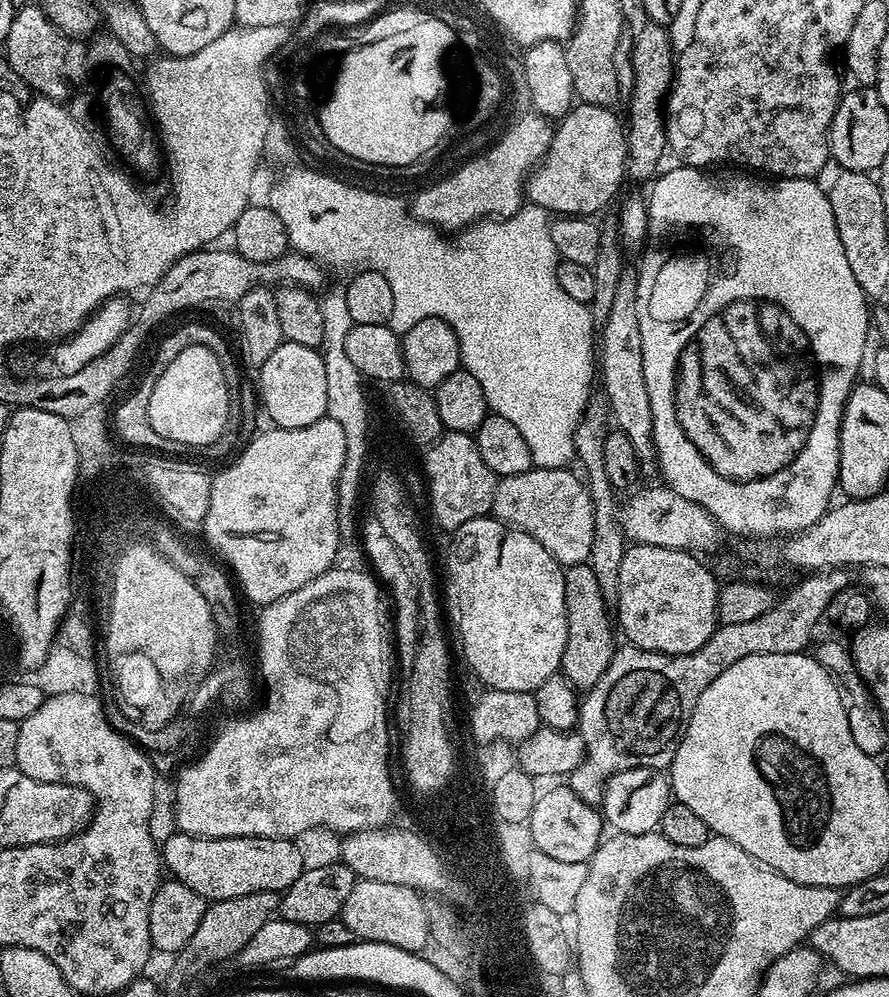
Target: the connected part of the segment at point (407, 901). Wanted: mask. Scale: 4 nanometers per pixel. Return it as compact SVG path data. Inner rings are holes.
M357 879L354 890L350 890L350 898L346 898L342 919L361 941L389 944L407 952L423 953L429 939L425 897L413 888L394 886L394 882Z

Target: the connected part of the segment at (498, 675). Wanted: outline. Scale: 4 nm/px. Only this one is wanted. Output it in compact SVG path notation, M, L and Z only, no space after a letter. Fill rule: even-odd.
M491 515L476 516L462 527L451 533L452 545L448 548L448 585L444 592L448 595L446 612L452 615L452 624L460 635L460 648L464 651L463 663L472 669L488 690L518 690L519 692L535 693L549 678L560 672L562 650L566 650L566 610L564 609L564 568L550 553L540 545L530 534L509 528Z

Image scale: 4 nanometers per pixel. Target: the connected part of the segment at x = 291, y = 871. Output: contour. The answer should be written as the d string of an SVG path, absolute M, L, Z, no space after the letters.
M173 831L173 836L162 840L162 864L175 879L181 880L205 900L238 898L242 894L254 894L262 890L283 893L304 873L300 845L295 839L262 838L261 836L235 836L234 838L210 838L191 836L189 832Z

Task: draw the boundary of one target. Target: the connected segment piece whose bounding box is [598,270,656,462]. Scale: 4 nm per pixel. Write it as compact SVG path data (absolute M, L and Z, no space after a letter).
M628 270L620 276L610 318L606 318L606 326L598 332L598 376L604 379L602 392L608 398L615 427L634 442L634 450L641 462L655 461L650 396L646 394L646 378L642 378L642 330L638 330L636 313L636 276Z

